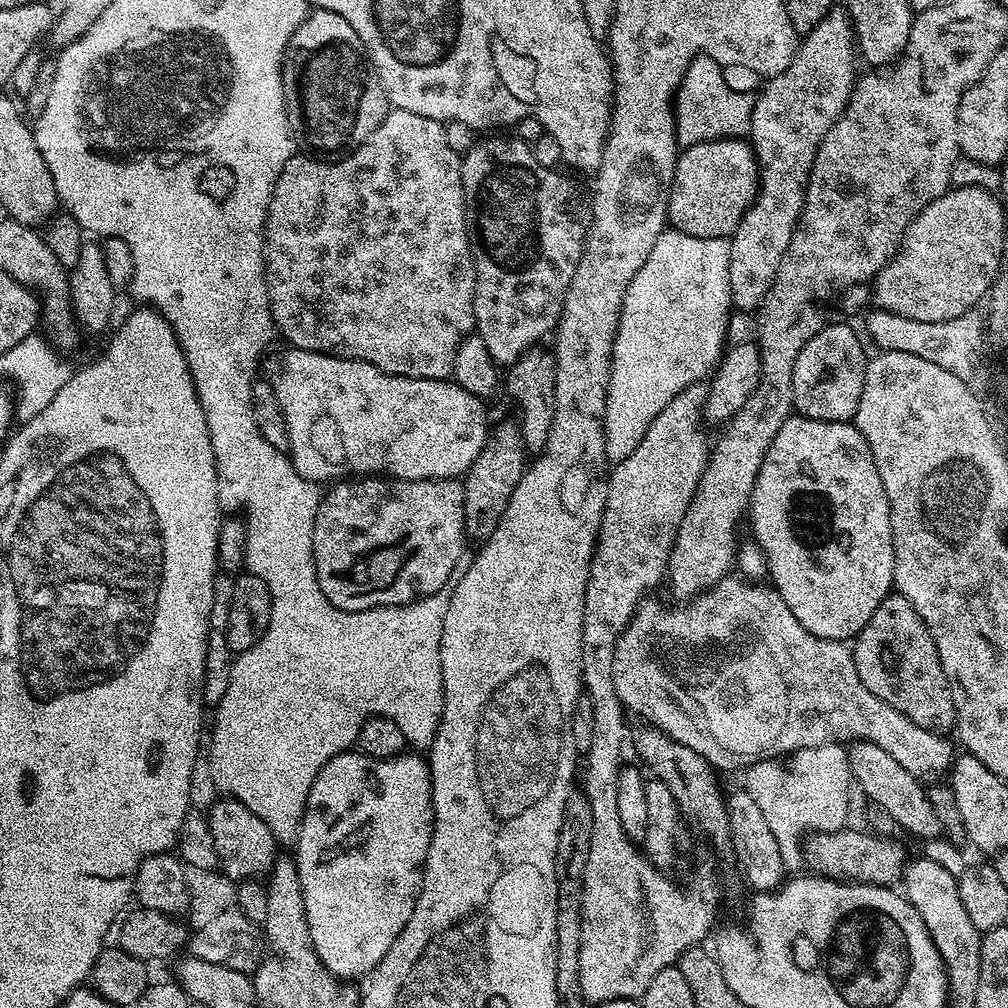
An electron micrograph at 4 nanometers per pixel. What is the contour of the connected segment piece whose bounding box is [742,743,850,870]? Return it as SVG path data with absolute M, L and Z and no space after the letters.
M824 743L822 746L807 747L791 755L790 768L780 764L781 761L760 760L747 765L742 786L758 803L758 810L765 816L766 826L774 833L782 853L782 860L787 869L803 865L803 841L807 834L813 832L836 832L847 825L850 805L844 801L844 763L848 760L845 745Z

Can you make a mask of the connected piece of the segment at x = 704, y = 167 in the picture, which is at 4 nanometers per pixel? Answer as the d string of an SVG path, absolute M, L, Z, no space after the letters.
M747 139L707 140L683 149L677 155L672 189L668 199L668 224L694 238L731 237L739 228L749 206L756 201L760 165Z

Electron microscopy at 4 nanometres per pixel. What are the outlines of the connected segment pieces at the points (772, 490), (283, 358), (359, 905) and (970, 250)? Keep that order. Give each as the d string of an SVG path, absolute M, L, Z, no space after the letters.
M799 414L789 416L786 422L782 422L782 428L778 434L774 434L774 440L766 450L762 458L762 466L758 470L756 485L752 491L752 498L746 513L747 519L752 519L751 539L764 553L764 563L767 575L772 575L771 587L790 606L790 614L823 640L851 641L870 622L874 610L893 591L892 575L894 574L894 546L892 545L892 527L890 526L890 506L886 498L886 490L882 486L882 478L878 474L878 466L874 466L874 454L870 454L870 446L866 438L855 426L855 423L839 420L838 422L822 422L814 418L806 418Z
M291 346L285 349L277 356L267 357L263 361L262 372L286 418L286 430L290 434L288 452L294 470L298 470L303 480L325 482L349 474L384 473L397 480L460 478L467 473L474 458L478 458L484 439L490 435L490 423L484 413L485 401L457 388L451 379L419 380L387 376L382 370L361 360L346 360L343 356L327 356Z
M349 750L330 758L330 762L326 762L326 766L322 766L322 770L314 778L308 801L304 807L300 832L294 841L294 847L296 847L294 859L302 886L306 922L310 930L312 945L327 972L345 982L355 981L357 979L355 976L367 977L372 968L378 966L378 962L382 962L386 950L390 950L390 946L394 946L394 938L398 938L398 934L402 934L406 922L410 922L410 914L414 914L414 902L420 893L420 882L424 875L424 859L430 850L432 823L434 822L432 775L428 769L427 759L423 755L408 755L401 754L385 760L376 760L373 756L366 756L359 750Z
M953 187L942 198L930 202L904 231L900 249L892 255L892 261L875 276L875 307L881 312L902 314L902 318L914 318L914 322L946 322L973 311L976 303L989 295L992 283L1002 271L1004 212L1006 208L1000 203L999 195L981 187Z

